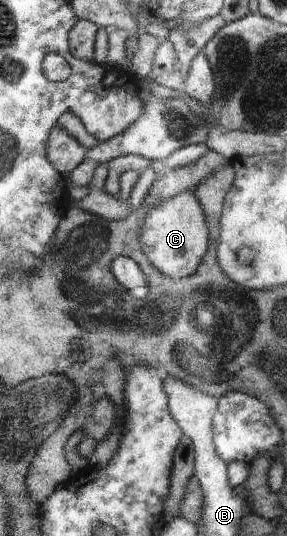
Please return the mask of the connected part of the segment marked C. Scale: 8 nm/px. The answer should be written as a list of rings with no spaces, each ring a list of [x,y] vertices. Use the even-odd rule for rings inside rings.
[[[194,188],[179,192],[151,208],[139,234],[139,243],[146,258],[171,279],[181,279],[197,271],[210,239],[205,214]]]

